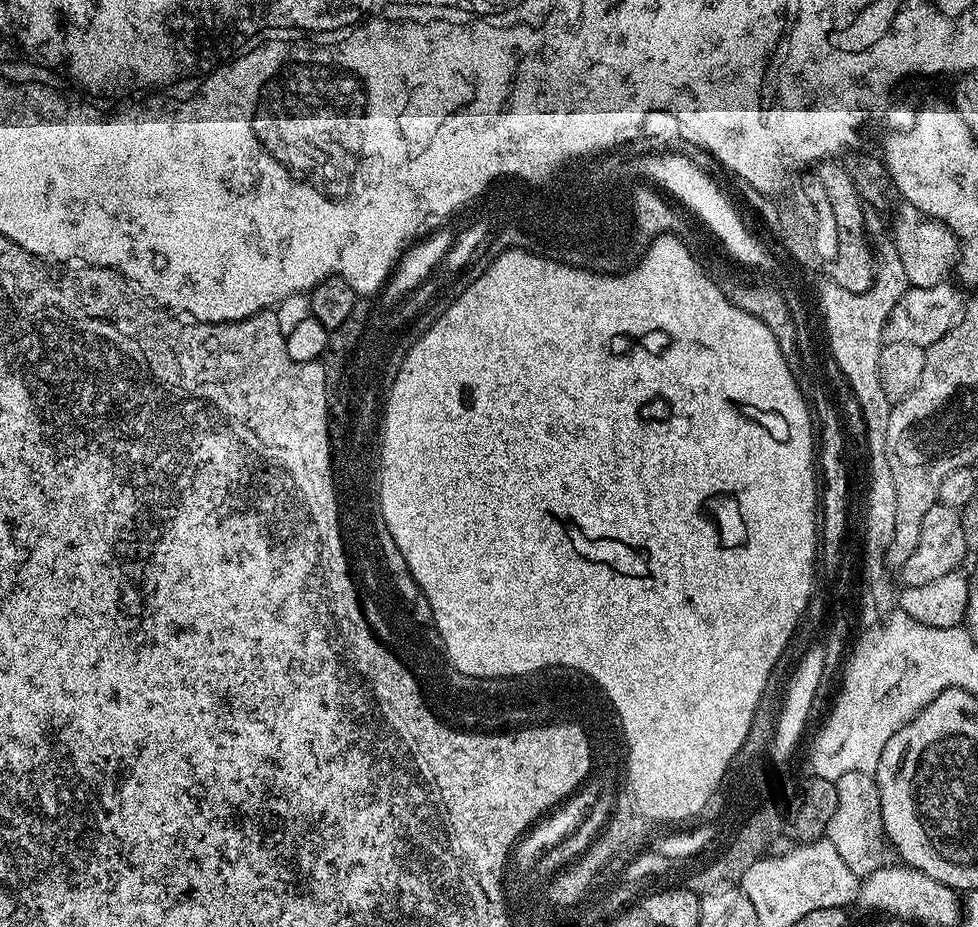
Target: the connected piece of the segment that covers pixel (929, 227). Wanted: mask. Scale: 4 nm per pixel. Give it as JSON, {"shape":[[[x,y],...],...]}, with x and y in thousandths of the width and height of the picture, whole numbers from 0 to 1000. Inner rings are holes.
{"shape":[[[917,219],[911,233],[910,257],[918,270],[918,278],[922,278],[929,307],[934,311],[953,311],[956,306],[966,305],[968,298],[965,297],[974,292],[982,275],[981,259],[965,245],[962,237],[952,237],[934,220]]]}

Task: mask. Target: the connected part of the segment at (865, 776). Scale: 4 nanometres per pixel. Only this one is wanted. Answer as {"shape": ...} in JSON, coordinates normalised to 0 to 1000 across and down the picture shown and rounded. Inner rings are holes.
{"shape":[[[870,833],[861,835],[856,844],[857,869],[854,883],[851,885],[851,908],[855,909],[853,917],[857,917],[861,930],[869,934],[869,939],[876,947],[889,945],[899,936],[905,935],[910,923],[910,912],[904,901],[902,887],[902,869],[896,839],[890,833]]]}

